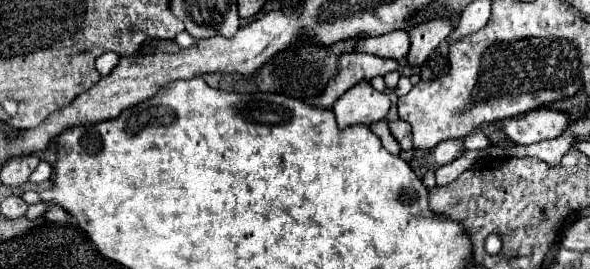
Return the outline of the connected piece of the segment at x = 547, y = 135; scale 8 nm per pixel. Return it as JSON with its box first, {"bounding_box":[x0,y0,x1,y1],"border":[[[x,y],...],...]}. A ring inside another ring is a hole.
{"bounding_box":[495,109,569,145],"border":[[[535,109],[517,117],[505,117],[495,125],[517,145],[533,145],[545,139],[555,139],[569,127],[569,115],[557,109]]]}

